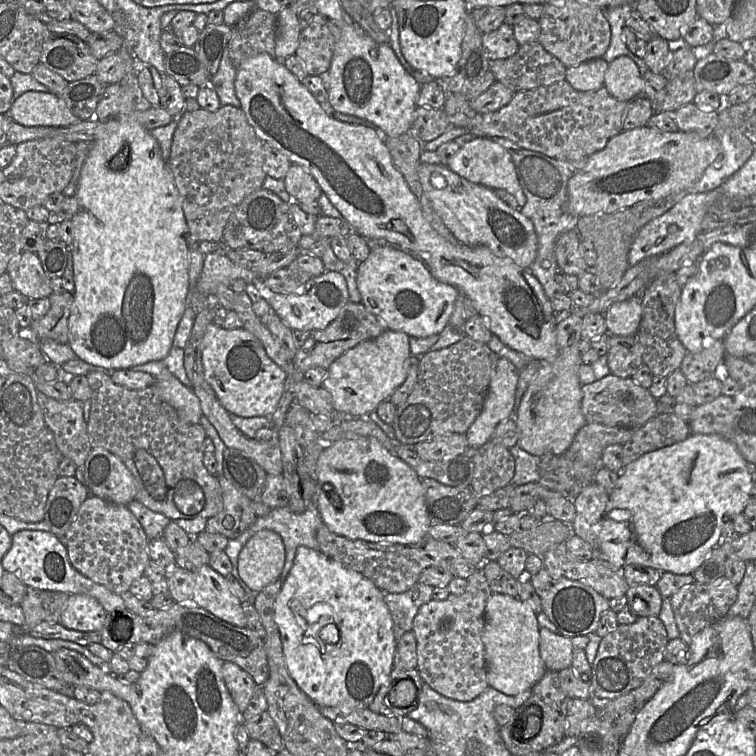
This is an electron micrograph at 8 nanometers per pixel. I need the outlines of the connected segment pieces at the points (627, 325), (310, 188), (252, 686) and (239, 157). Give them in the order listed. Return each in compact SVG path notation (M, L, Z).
M637 296L612 304L603 314L608 333L617 336L637 334L642 317L642 302Z
M297 164L291 165L283 181L289 195L300 203L318 200L323 193L313 175Z
M229 661L222 664L222 676L241 715L256 690L256 684L246 671Z
M222 105L217 111L205 109L183 111L174 132L167 165L173 174L182 199L182 207L188 225L187 243L208 240L222 243L224 229L238 205L251 193L260 190L266 173L264 170L263 142L248 123L241 108Z

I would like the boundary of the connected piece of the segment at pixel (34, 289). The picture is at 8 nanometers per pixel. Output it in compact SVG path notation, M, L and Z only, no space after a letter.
M22 251L9 261L6 271L14 283L14 290L28 299L50 297L53 293L51 278L45 273L42 263L36 253Z

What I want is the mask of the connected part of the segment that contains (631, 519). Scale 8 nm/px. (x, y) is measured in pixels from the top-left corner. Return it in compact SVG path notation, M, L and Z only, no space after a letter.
M690 434L684 441L675 443L642 455L626 466L619 475L616 486L610 493L610 498L598 528L598 556L615 569L622 569L629 564L655 568L660 572L671 572L679 575L693 574L703 563L712 548L721 543L721 531L727 522L743 514L750 499L755 495L752 485L751 466L740 454L737 447L729 440L716 434Z

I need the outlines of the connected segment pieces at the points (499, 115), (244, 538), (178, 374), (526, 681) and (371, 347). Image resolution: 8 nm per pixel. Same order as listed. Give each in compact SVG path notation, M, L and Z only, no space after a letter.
M562 80L548 86L514 93L507 105L495 112L482 114L479 124L466 129L479 137L506 138L524 149L558 159L577 171L586 165L595 152L603 149L610 138L623 131L622 123L627 105L628 102L620 101L610 95L604 86L596 91L577 91L567 81Z
M311 499L311 501L309 501L309 504L306 507L306 510L302 513L295 513L291 511L289 506L271 509L271 511L267 515L262 517L257 517L256 520L253 522L253 524L249 526L240 536L234 539L229 539L228 545L226 546L224 551L232 563L231 574L235 577L235 579L240 583L241 587L246 592L247 596L249 597L248 601L250 603L253 603L253 600L258 592L255 592L249 588L249 586L240 577L238 571L238 557L246 542L257 532L264 529L272 530L278 533L283 540L285 551L286 551L286 560L282 573L279 577L279 580L285 580L293 566L296 550L299 546L305 546L314 550L319 550L319 544L317 542L316 532L317 529L320 527L320 525L322 525L323 523L324 522L315 504L312 502Z
M172 347L166 358L157 361L149 361L145 364L131 367L136 371L142 371L151 374L155 379L160 376L172 376L180 380L182 384L193 389L192 382L187 376L184 368L184 349Z
M492 593L486 602L482 634L488 686L515 696L532 689L544 676L548 670L540 657L539 629L536 613L528 604L509 595Z
M386 329L377 338L363 341L338 357L327 369L322 382L331 395L335 410L351 417L368 417L405 381L411 356L409 336Z

